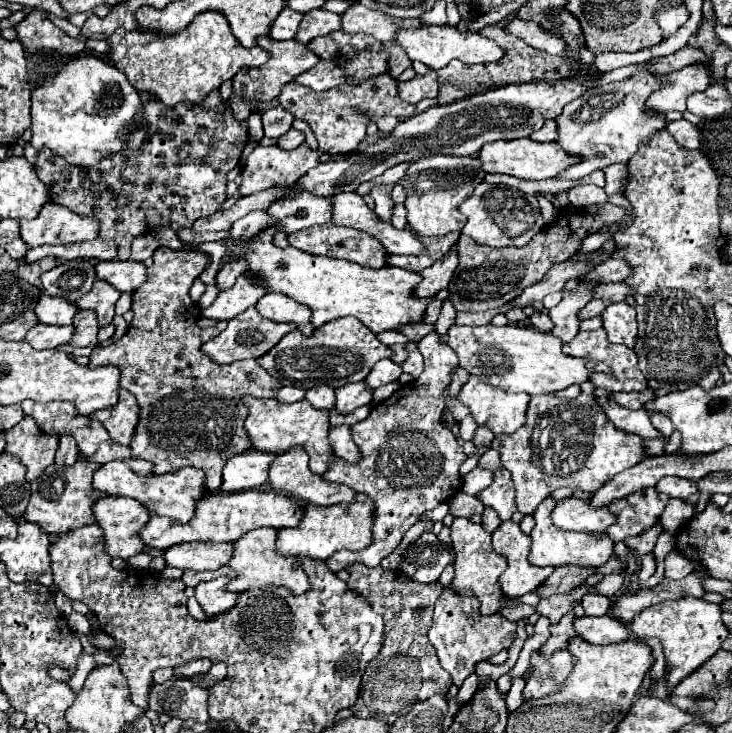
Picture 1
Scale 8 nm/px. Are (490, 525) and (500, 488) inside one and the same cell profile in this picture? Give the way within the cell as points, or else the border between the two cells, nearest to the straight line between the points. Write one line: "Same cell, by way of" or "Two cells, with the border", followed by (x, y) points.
Two cells, with the border (484, 507), (489, 506), (490, 508), (494, 508), (497, 511), (497, 514), (499, 515), (499, 518), (501, 518), (502, 522)

